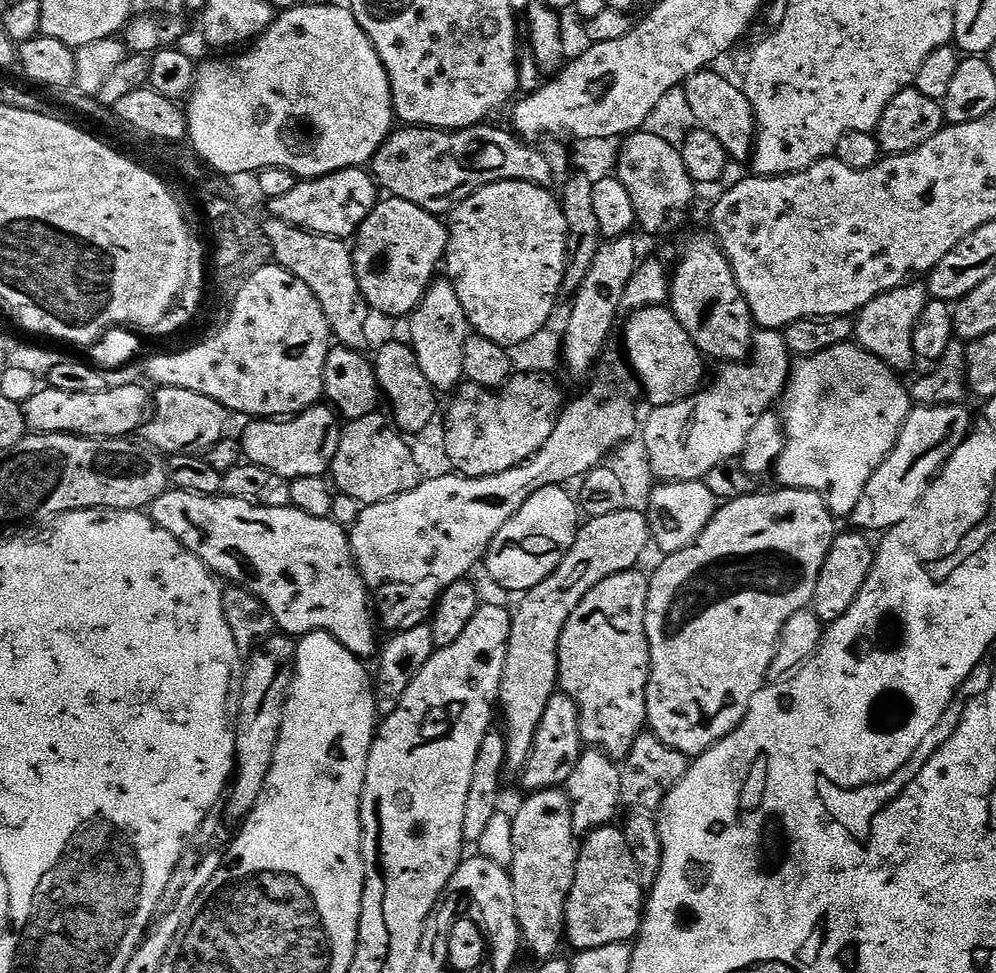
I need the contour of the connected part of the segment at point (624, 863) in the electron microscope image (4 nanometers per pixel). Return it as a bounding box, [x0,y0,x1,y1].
[566,826,646,952]

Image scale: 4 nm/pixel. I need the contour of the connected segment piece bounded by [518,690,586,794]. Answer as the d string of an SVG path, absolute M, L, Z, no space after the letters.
M557 690L546 705L542 714L542 722L538 722L538 734L534 736L534 746L530 750L530 758L524 771L519 773L518 780L525 793L541 792L547 788L558 788L567 785L570 774L574 774L574 766L578 766L580 755L586 745L580 733L580 711L565 692Z

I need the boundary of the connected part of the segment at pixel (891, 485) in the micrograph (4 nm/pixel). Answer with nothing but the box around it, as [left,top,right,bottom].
[850,403,974,534]

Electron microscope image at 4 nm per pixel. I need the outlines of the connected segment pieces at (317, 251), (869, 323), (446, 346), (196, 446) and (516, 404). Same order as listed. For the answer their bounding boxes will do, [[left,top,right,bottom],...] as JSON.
[[262,218,370,349],[854,282,930,374],[408,278,470,390],[143,387,230,454],[444,373,566,476]]

